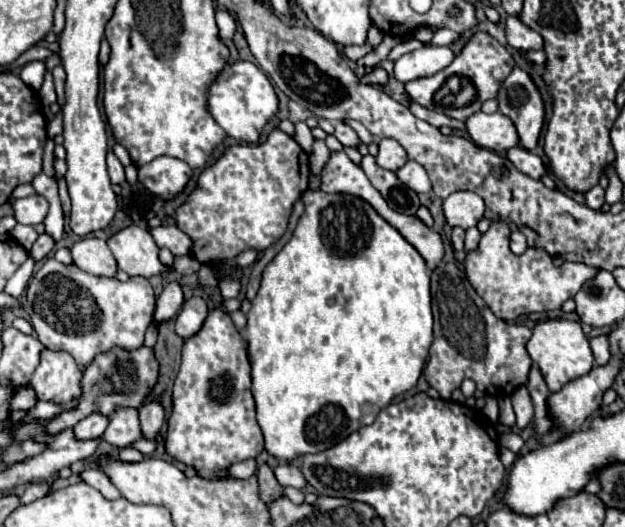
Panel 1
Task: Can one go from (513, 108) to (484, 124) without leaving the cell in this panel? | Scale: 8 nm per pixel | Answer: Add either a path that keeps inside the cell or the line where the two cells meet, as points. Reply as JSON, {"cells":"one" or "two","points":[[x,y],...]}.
{"cells":"two","points":[[498,112],[509,117],[513,125],[515,125],[517,135],[519,136],[518,146]]}

